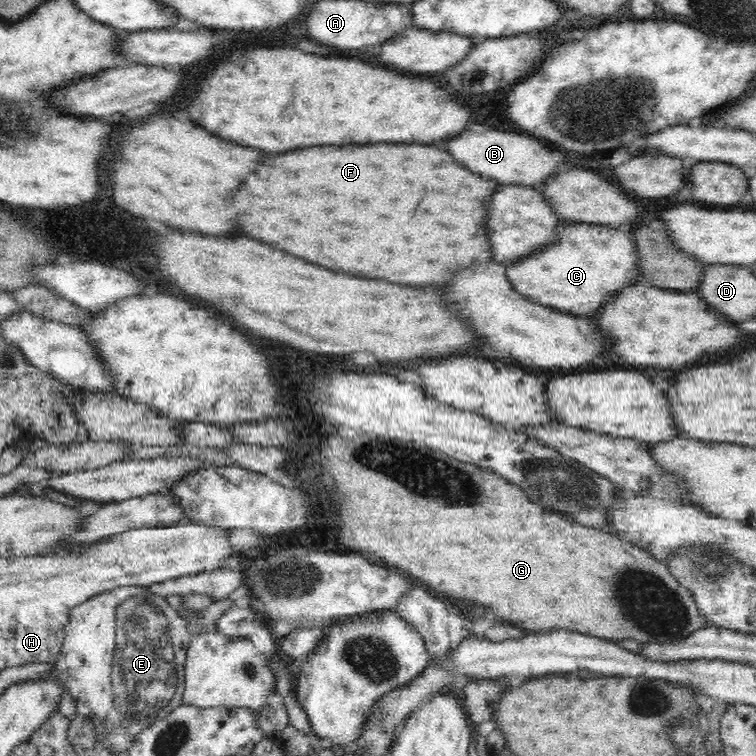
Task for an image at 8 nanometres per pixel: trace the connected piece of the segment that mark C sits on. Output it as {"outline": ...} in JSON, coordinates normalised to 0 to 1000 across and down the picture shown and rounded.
{"outline":[[[751,295],[737,302],[733,319],[669,349],[677,381],[704,399],[757,418],[780,421],[810,394],[810,386],[844,374],[841,324],[827,303]]]}

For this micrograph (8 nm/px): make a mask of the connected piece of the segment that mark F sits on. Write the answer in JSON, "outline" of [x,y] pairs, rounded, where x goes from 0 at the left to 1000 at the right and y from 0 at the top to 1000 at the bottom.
{"outline":[[[460,190],[460,193],[429,193],[429,196],[394,196],[386,201],[368,204],[362,209],[354,209],[354,217],[344,217],[336,225],[331,225],[331,233],[323,238],[320,246],[315,246],[304,262],[304,270],[315,278],[317,302],[325,312],[336,317],[347,317],[352,323],[360,323],[386,339],[397,339],[399,344],[407,344],[410,349],[439,354],[444,360],[463,360],[466,365],[487,365],[487,368],[505,368],[519,376],[571,376],[571,373],[587,373],[595,368],[593,360],[619,354],[624,349],[640,349],[651,347],[643,304],[640,304],[640,286],[643,286],[643,267],[653,257],[659,241],[635,235],[627,228],[614,225],[611,220],[598,212],[598,206],[582,196],[574,193],[556,193],[556,190]]]}

